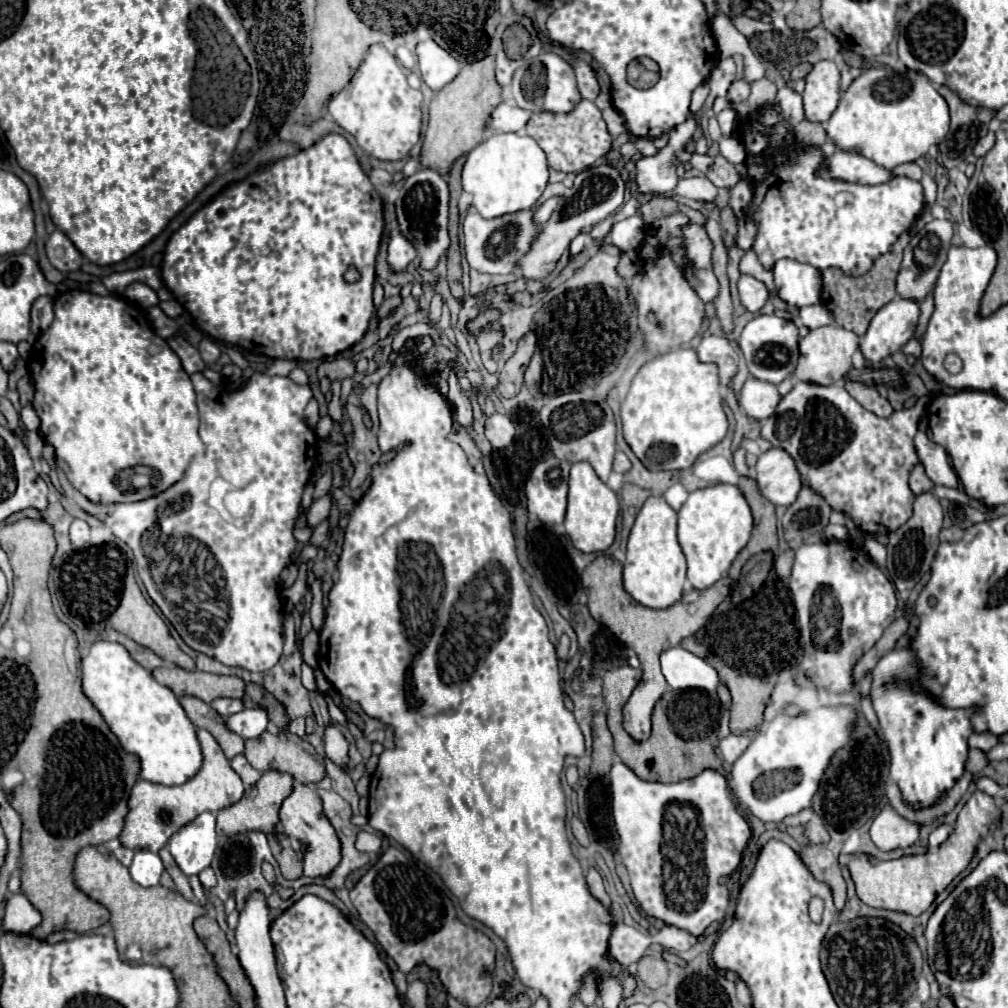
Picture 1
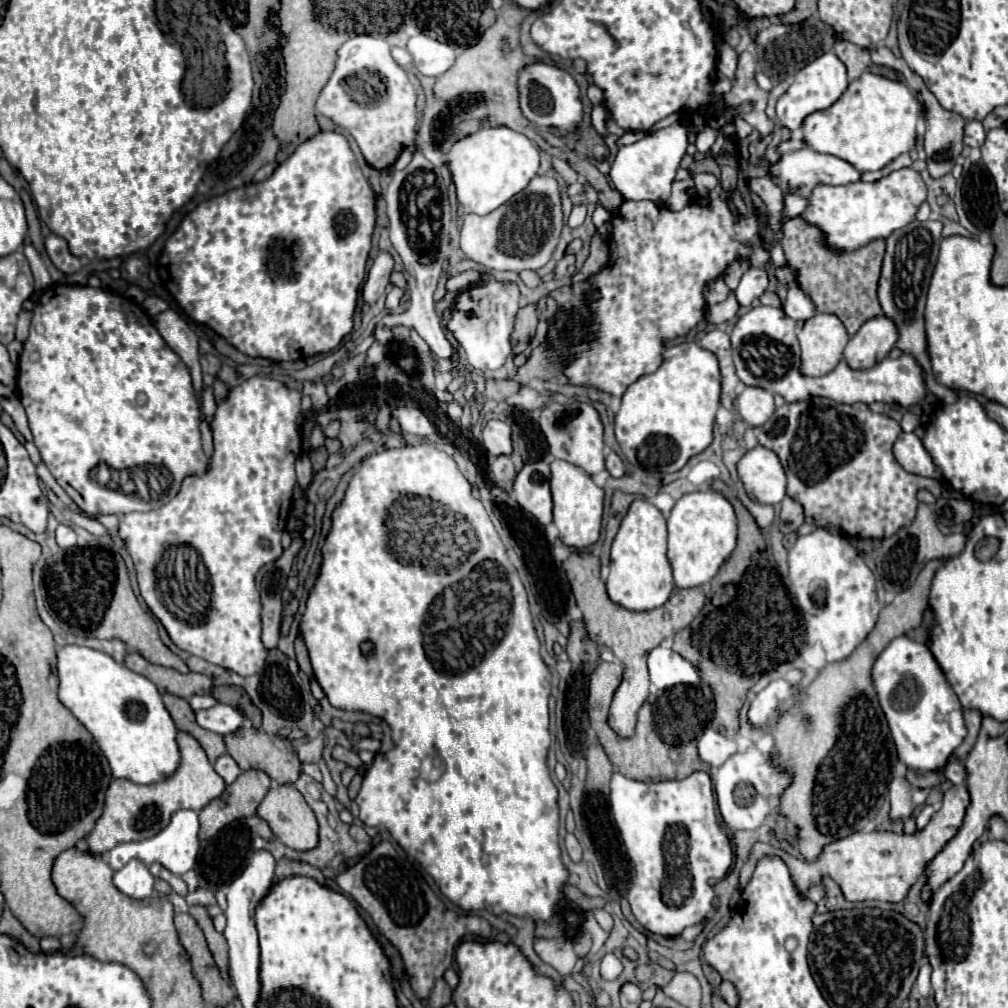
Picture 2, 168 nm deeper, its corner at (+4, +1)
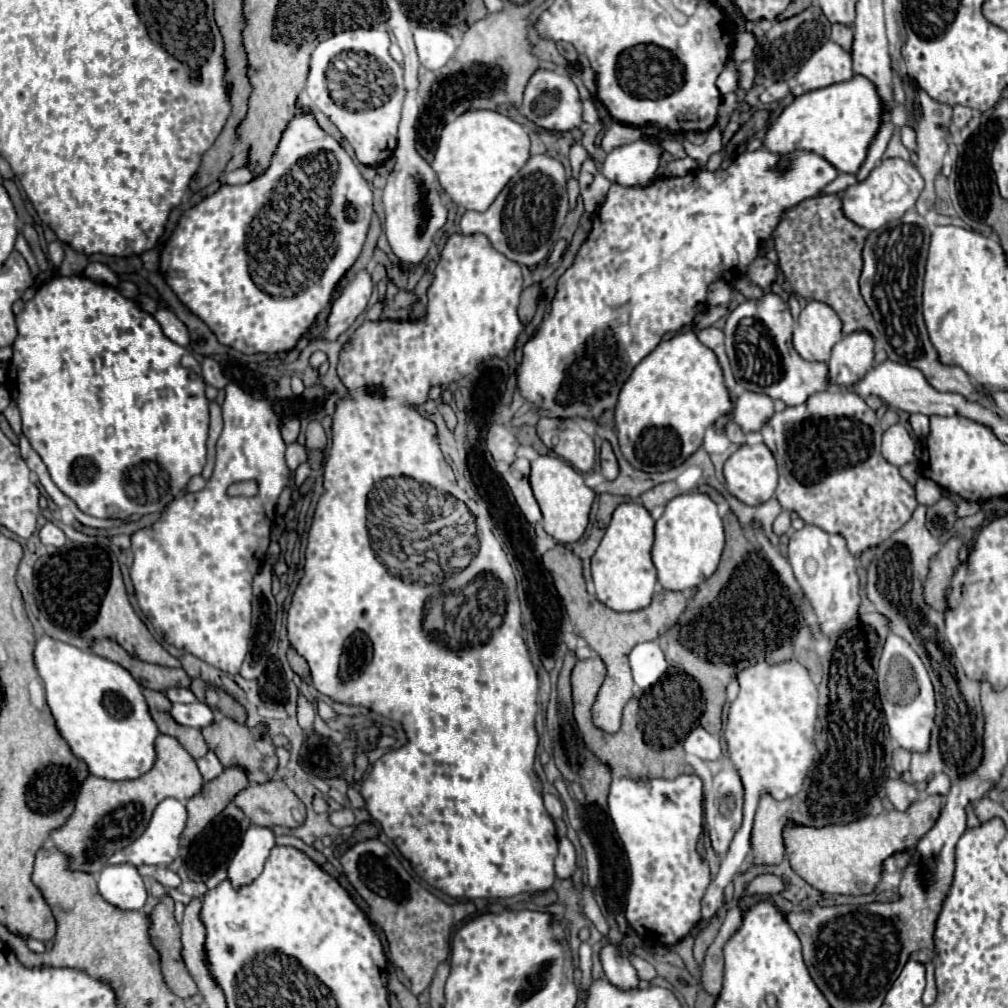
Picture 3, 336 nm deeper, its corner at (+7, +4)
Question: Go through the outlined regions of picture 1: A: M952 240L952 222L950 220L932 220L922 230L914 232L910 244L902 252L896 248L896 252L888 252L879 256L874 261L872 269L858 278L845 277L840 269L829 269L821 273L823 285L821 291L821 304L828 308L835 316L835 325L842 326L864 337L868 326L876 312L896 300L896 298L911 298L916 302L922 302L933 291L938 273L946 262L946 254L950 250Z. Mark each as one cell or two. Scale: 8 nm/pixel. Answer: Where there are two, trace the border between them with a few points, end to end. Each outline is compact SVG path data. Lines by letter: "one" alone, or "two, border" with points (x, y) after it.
A: two, border (903, 259), (895, 284), (895, 290), (899, 296)

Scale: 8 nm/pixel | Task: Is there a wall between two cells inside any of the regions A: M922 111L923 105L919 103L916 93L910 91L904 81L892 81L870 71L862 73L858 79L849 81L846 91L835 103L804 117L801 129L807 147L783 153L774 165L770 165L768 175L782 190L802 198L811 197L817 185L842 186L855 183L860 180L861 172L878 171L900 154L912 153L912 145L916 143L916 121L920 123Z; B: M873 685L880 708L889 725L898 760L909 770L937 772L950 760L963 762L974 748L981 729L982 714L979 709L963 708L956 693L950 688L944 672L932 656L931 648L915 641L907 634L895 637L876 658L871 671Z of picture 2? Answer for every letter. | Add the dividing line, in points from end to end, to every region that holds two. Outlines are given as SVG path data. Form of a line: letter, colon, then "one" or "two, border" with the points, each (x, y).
A: two, border (806, 147), (843, 158), (860, 172)
B: two, border (963, 708), (961, 712), (965, 730), (964, 736), (951, 752), (950, 759)

